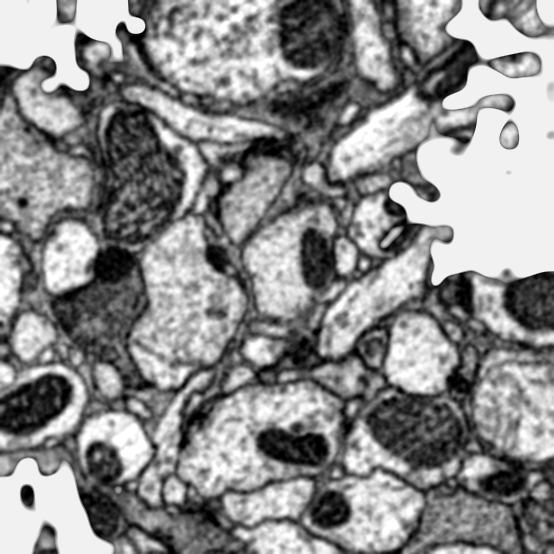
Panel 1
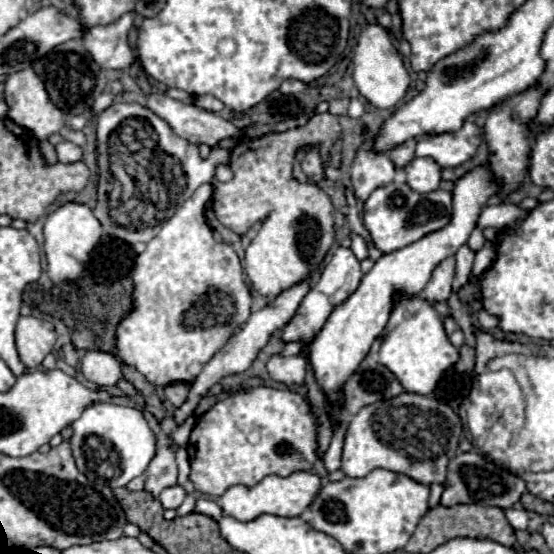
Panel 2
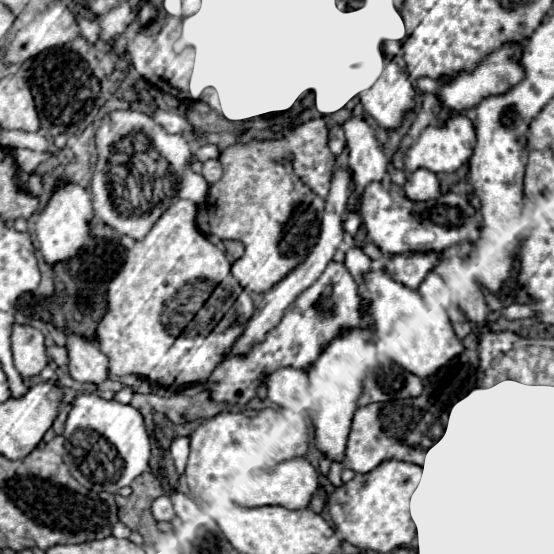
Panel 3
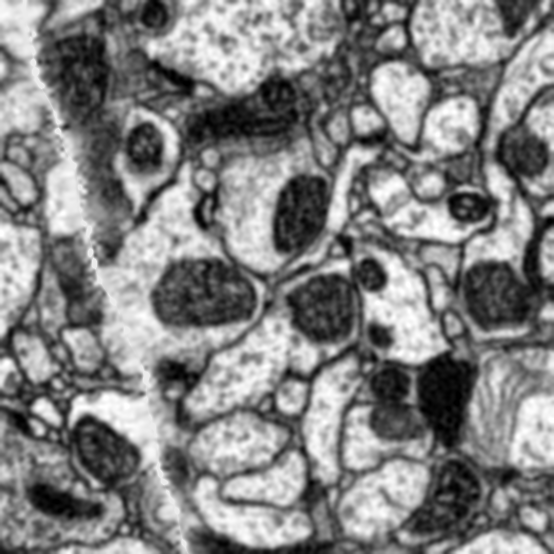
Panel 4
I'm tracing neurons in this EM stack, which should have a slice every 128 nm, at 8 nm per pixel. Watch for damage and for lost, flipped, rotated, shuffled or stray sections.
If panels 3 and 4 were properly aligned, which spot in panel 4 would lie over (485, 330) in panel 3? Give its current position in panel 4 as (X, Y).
(478, 329)

